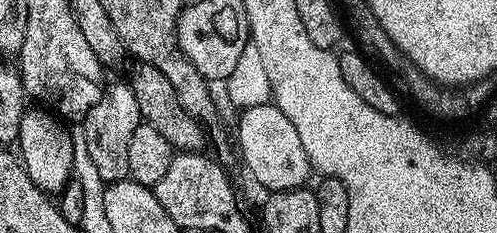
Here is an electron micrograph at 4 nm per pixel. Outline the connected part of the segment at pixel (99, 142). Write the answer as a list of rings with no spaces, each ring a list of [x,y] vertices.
[[[125,82],[114,83],[103,90],[102,96],[92,105],[92,109],[84,116],[84,126],[88,137],[88,154],[96,164],[96,170],[106,184],[115,183],[127,178],[128,153],[136,145],[134,134],[138,127],[143,126],[140,105],[136,105],[136,97],[132,89]]]

